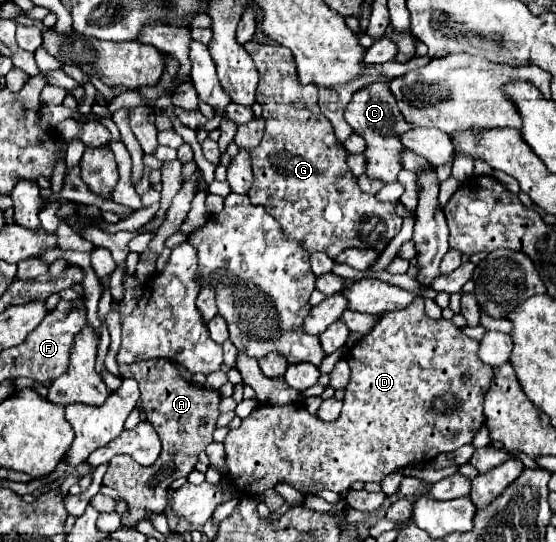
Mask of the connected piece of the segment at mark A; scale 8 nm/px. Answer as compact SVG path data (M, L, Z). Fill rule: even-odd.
M145 360L133 364L119 364L121 378L135 378L141 388L139 410L145 414L145 420L157 430L161 438L161 454L155 464L141 466L129 456L115 456L109 462L103 484L111 486L119 492L123 500L127 500L129 512L123 514L123 526L135 526L145 514L163 512L167 506L169 484L177 478L187 478L195 464L199 462L199 454L205 450L209 442L213 442L213 432L217 428L219 418L219 402L221 394L217 390L195 386L187 382L179 370L169 360ZM205 420L205 426L199 422Z

